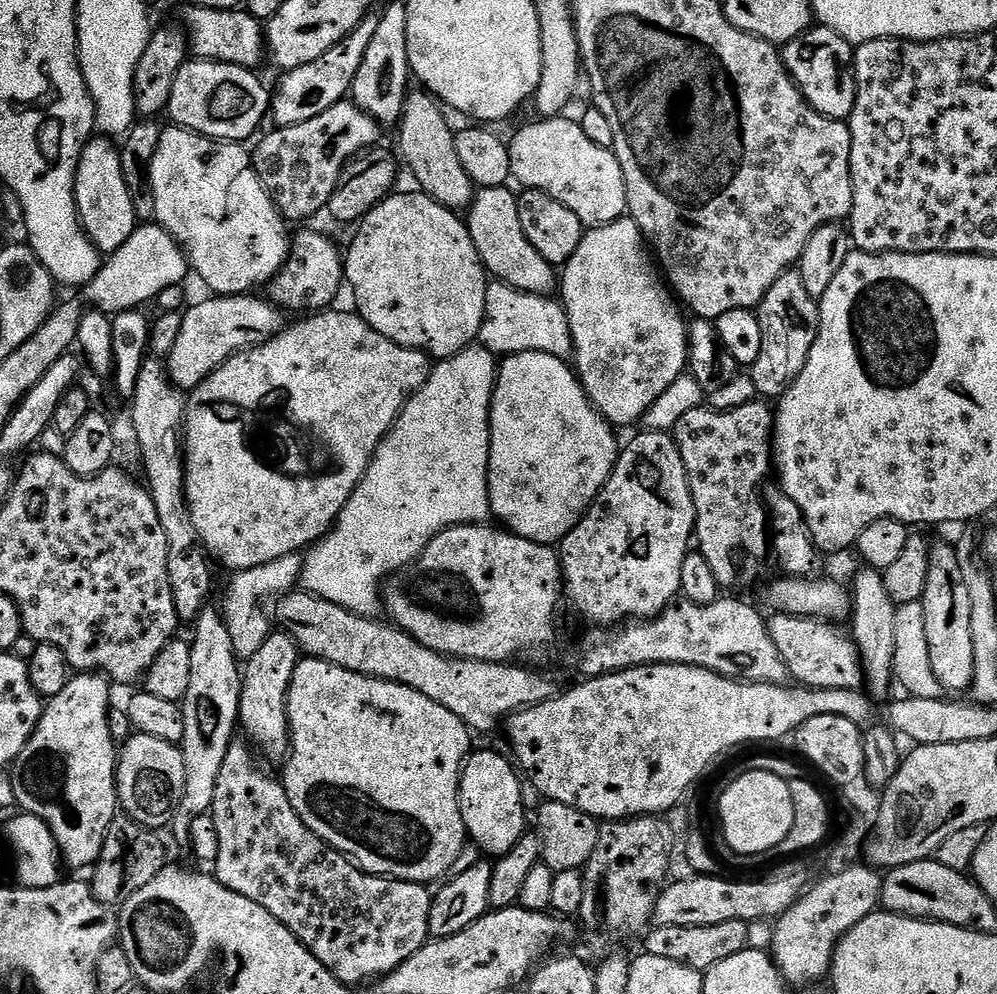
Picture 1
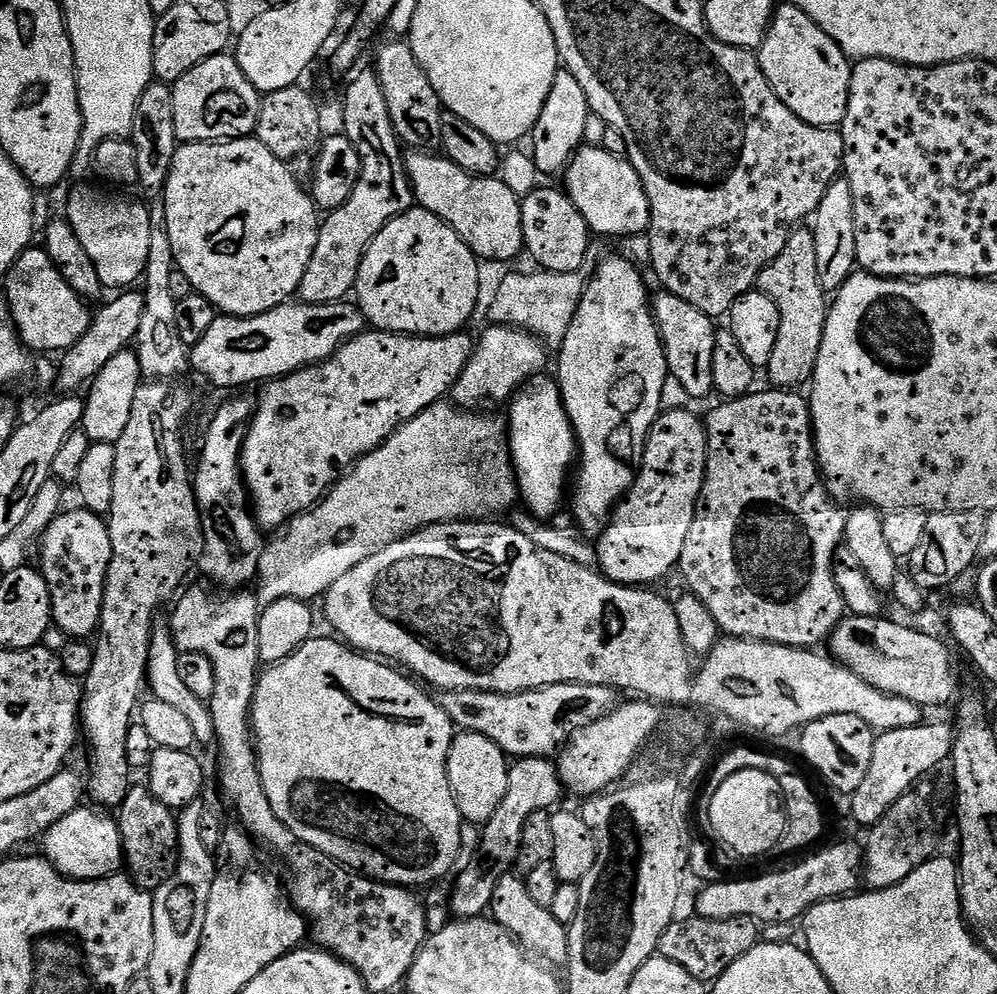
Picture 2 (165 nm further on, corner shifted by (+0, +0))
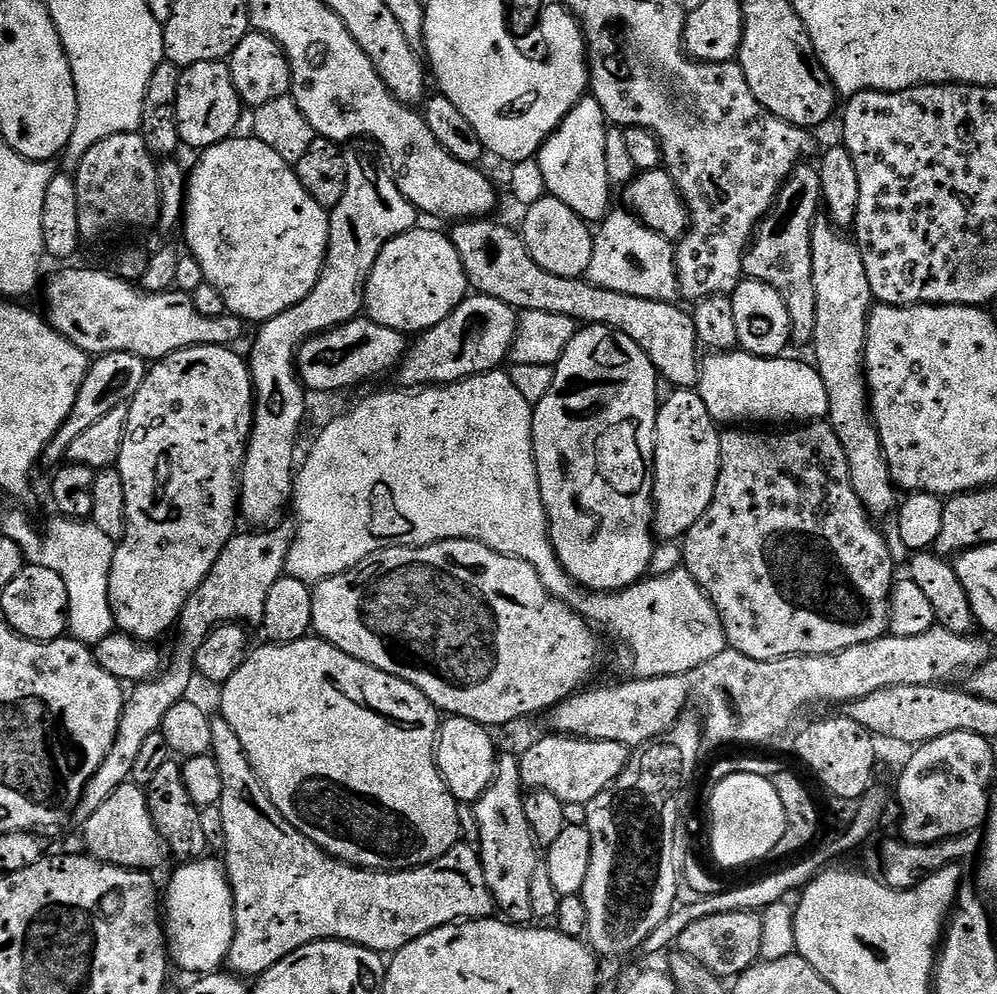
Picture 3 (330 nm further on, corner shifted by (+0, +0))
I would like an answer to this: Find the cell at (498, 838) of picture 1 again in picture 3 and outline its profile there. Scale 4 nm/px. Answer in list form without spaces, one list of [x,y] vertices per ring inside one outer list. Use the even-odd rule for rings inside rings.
[[[448,716],[441,723],[440,735],[436,737],[436,765],[452,797],[459,803],[475,805],[480,796],[486,794],[496,776],[497,759],[496,741],[485,725],[461,716]]]

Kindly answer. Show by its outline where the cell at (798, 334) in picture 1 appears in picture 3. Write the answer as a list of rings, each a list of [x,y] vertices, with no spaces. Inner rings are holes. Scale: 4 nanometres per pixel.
[[[801,162],[780,187],[775,204],[760,221],[756,235],[752,237],[752,243],[744,253],[744,276],[766,282],[774,286],[778,294],[782,294],[786,310],[790,310],[792,340],[804,346],[811,345],[814,322],[818,322],[818,294],[814,294],[812,231],[821,212],[820,169],[813,165],[811,168],[808,162]]]

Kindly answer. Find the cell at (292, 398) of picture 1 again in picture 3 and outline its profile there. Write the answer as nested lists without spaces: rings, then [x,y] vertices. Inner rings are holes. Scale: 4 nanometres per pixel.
[[[479,294],[469,295],[438,326],[415,337],[398,365],[398,373],[408,386],[439,386],[455,384],[470,376],[494,372],[503,360],[509,359],[516,337],[518,312],[498,298]]]

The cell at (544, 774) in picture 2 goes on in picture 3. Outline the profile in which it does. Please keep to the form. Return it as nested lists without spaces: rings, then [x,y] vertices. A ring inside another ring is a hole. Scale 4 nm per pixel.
[[[541,735],[530,750],[519,753],[520,773],[525,789],[554,794],[566,804],[587,805],[602,790],[610,788],[628,764],[630,750],[625,744],[605,740],[584,740],[581,736]]]

